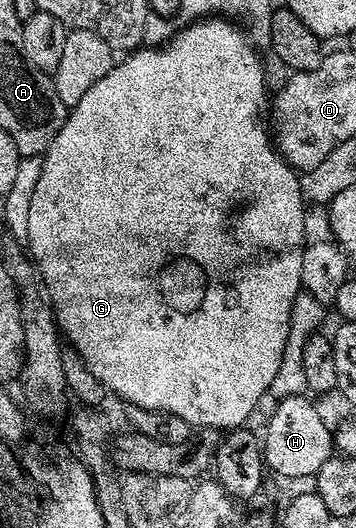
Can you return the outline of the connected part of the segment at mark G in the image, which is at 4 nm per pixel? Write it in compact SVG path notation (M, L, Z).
M202 18L197 22L187 23L181 30L161 46L142 46L133 54L119 59L96 86L92 86L76 102L76 106L66 114L64 126L56 134L56 138L42 156L42 173L40 182L36 182L36 191L32 193L32 203L28 209L28 245L29 255L32 257L39 277L48 293L48 299L54 310L54 318L63 337L68 339L69 347L74 348L82 356L86 368L102 383L107 393L119 396L119 401L144 406L148 410L164 410L168 414L176 414L190 424L191 429L217 428L219 430L233 430L243 427L246 419L254 412L254 407L262 400L262 395L273 389L276 370L280 370L280 362L284 358L284 346L288 342L288 326L292 318L292 302L296 302L296 294L303 291L302 271L304 270L304 218L308 211L308 204L302 199L299 173L284 159L272 139L271 129L262 119L268 116L268 96L266 100L266 72L262 69L262 60L254 53L255 45L245 31L242 32L233 24L230 18Z

